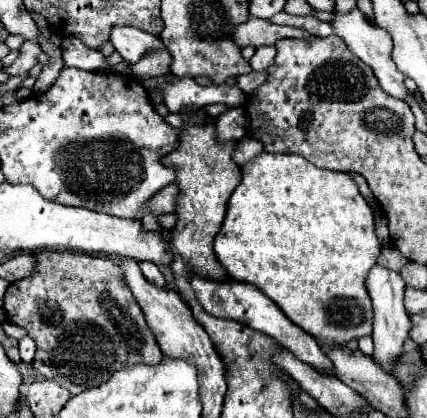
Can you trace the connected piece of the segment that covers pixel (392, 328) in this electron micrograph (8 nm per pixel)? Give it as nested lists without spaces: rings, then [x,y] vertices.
[[[375,265],[375,267],[371,267],[365,285],[367,285],[367,293],[369,293],[371,303],[373,303],[373,343],[375,343],[373,359],[387,373],[391,373],[391,363],[393,363],[393,359],[397,359],[397,355],[401,355],[403,341],[409,337],[409,327],[411,327],[409,315],[407,315],[407,311],[403,307],[405,283],[403,283],[403,279],[399,277],[397,271]]]

